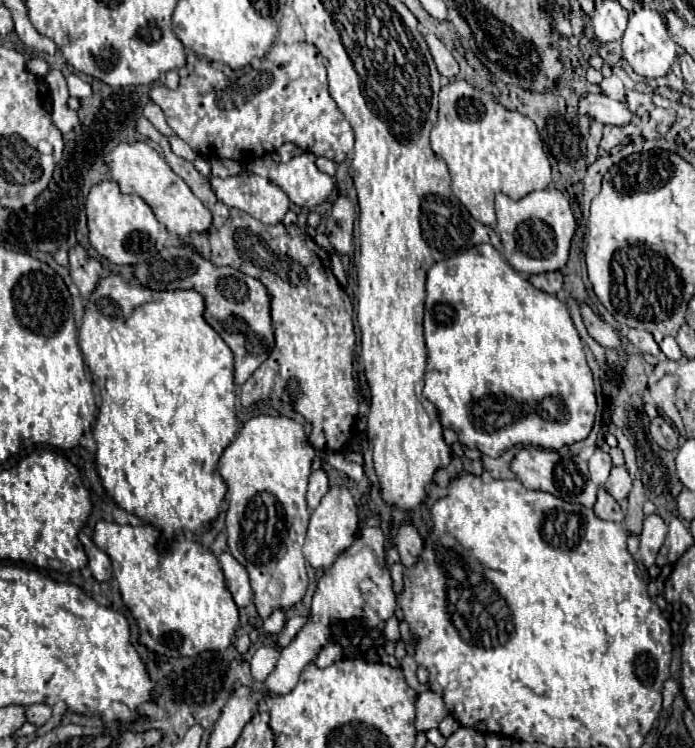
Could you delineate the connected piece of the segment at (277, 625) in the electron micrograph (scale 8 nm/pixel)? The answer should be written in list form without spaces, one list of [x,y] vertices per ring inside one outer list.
[[[277,609],[264,621],[263,630],[264,632],[267,632],[268,635],[275,635],[281,632],[285,624],[286,617],[284,612]]]

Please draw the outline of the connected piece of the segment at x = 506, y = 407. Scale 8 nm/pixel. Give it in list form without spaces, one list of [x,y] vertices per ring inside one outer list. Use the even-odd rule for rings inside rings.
[[[479,244],[431,266],[423,328],[427,344],[423,396],[437,408],[441,426],[455,430],[467,448],[497,458],[517,444],[559,450],[589,436],[597,412],[595,386],[567,304],[531,286],[491,244]]]

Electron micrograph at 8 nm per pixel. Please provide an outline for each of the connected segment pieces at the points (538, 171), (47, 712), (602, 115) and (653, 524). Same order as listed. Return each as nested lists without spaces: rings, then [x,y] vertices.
[[[453,80],[451,84],[441,88],[439,120],[435,128],[431,130],[431,148],[449,166],[453,194],[461,200],[461,204],[471,212],[475,220],[491,228],[495,228],[493,198],[497,192],[503,192],[509,198],[519,200],[525,194],[533,190],[543,190],[551,184],[551,166],[533,120],[527,118],[525,114],[519,114],[515,110],[501,106],[491,92],[483,92],[465,80]]]
[[[31,704],[27,706],[27,722],[35,726],[43,726],[51,718],[51,708],[47,704]]]
[[[587,94],[585,98],[581,98],[579,112],[589,114],[593,120],[601,124],[613,124],[613,126],[627,126],[633,116],[627,104],[613,100],[605,94]]]
[[[657,514],[647,516],[645,522],[643,522],[643,532],[639,536],[639,540],[641,540],[639,552],[641,552],[643,564],[647,568],[651,568],[655,564],[655,558],[659,554],[659,548],[665,542],[665,536],[667,536],[667,524],[663,522],[663,518],[657,516]]]

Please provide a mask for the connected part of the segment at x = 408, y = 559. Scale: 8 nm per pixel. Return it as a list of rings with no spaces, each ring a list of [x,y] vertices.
[[[411,524],[399,526],[395,540],[397,540],[395,544],[397,544],[403,566],[413,566],[417,562],[421,550],[423,550],[423,540],[421,540],[417,528]]]

